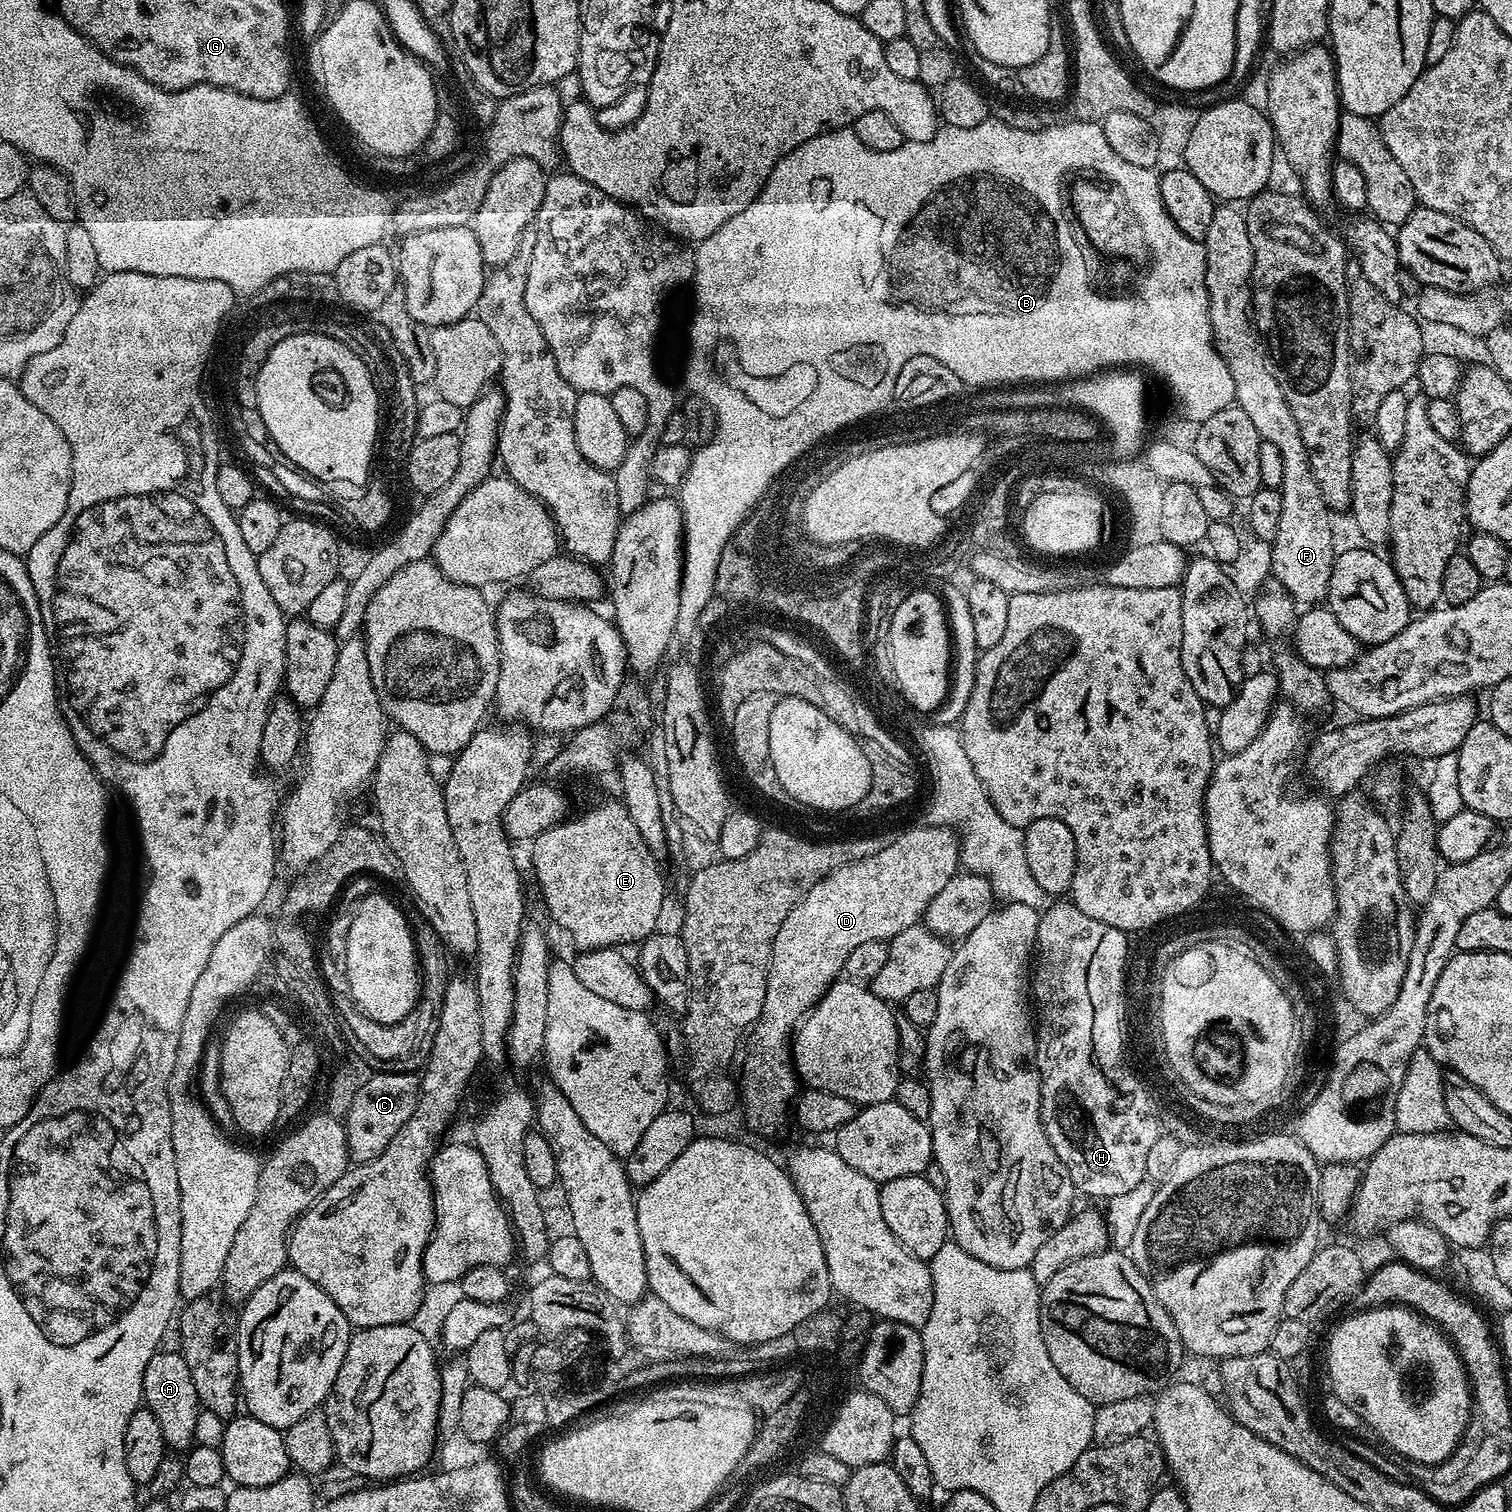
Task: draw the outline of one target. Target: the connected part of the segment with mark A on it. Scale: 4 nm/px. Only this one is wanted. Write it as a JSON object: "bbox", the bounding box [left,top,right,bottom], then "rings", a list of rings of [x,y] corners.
{"bbox":[143,1350,200,1452],"rings":[[[158,1350],[146,1364],[143,1375],[143,1403],[162,1426],[165,1445],[169,1449],[176,1448],[181,1450],[178,1452],[182,1452],[190,1448],[193,1443],[194,1425],[197,1422],[200,1403],[183,1353],[164,1351]]]}

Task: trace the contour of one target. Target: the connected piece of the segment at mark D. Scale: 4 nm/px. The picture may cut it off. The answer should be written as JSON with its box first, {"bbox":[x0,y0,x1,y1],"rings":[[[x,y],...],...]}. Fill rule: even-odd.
{"bbox":[742,826,961,1132],"rings":[[[923,826],[924,828],[912,828],[909,832],[904,832],[901,836],[892,836],[885,848],[878,850],[878,854],[870,854],[870,858],[862,858],[858,862],[850,862],[846,866],[842,866],[838,870],[831,872],[826,878],[822,878],[816,885],[807,892],[803,898],[794,906],[794,910],[790,910],[790,914],[786,914],[786,922],[782,922],[782,926],[778,930],[778,934],[772,943],[772,958],[768,965],[768,985],[766,986],[766,994],[762,1002],[762,1014],[756,1019],[750,1031],[746,1036],[746,1044],[748,1040],[748,1053],[744,1056],[744,1084],[742,1080],[742,1108],[744,1104],[744,1116],[748,1119],[748,1124],[752,1128],[757,1128],[760,1132],[772,1132],[784,1120],[784,1115],[788,1112],[788,1103],[795,1101],[798,1096],[798,1076],[796,1073],[796,1065],[792,1060],[792,1037],[805,1015],[812,1011],[815,1006],[824,997],[825,990],[832,984],[835,984],[838,977],[843,973],[846,958],[850,958],[850,950],[854,950],[854,946],[859,946],[861,942],[870,942],[871,940],[886,940],[891,942],[898,934],[902,934],[902,930],[906,930],[906,926],[914,926],[921,923],[924,918],[924,912],[930,906],[930,902],[934,898],[934,894],[938,894],[942,890],[942,886],[946,886],[946,882],[950,882],[952,876],[957,875],[958,869],[961,867],[960,862],[960,841],[957,833],[950,828],[942,828],[939,826]]]}

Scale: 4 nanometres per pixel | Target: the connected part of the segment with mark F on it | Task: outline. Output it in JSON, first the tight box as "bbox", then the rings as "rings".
{"bbox":[1203,206,1338,606],"rings":[[[1218,206],[1214,218],[1210,218],[1210,230],[1206,230],[1203,238],[1208,247],[1212,319],[1223,350],[1229,356],[1226,363],[1234,378],[1235,407],[1246,410],[1260,439],[1274,442],[1282,453],[1282,486],[1278,489],[1282,498],[1282,519],[1278,521],[1278,534],[1270,541],[1271,575],[1280,581],[1297,605],[1316,606],[1327,597],[1332,563],[1338,555],[1337,549],[1332,549],[1330,509],[1322,498],[1318,482],[1314,482],[1306,442],[1302,442],[1302,430],[1298,430],[1298,422],[1294,422],[1294,414],[1290,414],[1268,346],[1255,341],[1251,329],[1248,329],[1244,310],[1251,304],[1252,247],[1244,212],[1236,208],[1239,207]]]}

